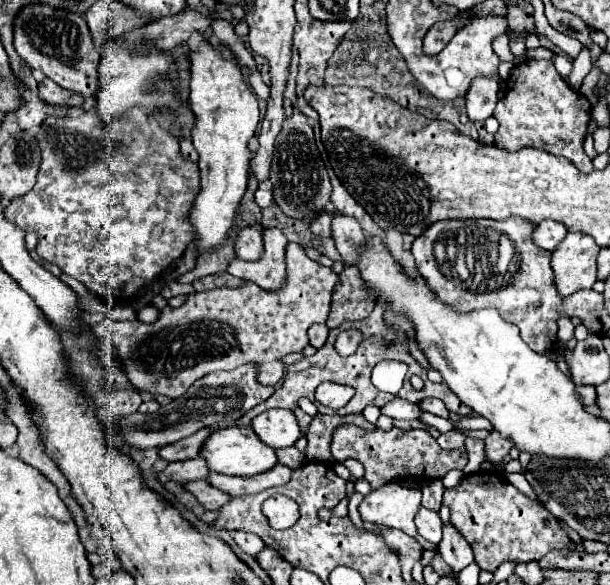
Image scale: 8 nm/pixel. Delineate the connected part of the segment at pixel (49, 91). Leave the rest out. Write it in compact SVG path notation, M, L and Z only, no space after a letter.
M44 78L38 86L40 90L40 98L50 102L50 104L66 104L66 106L80 106L80 102L84 100L82 94L72 94L70 90L62 90L62 86L58 86L56 82L52 82L50 78Z

